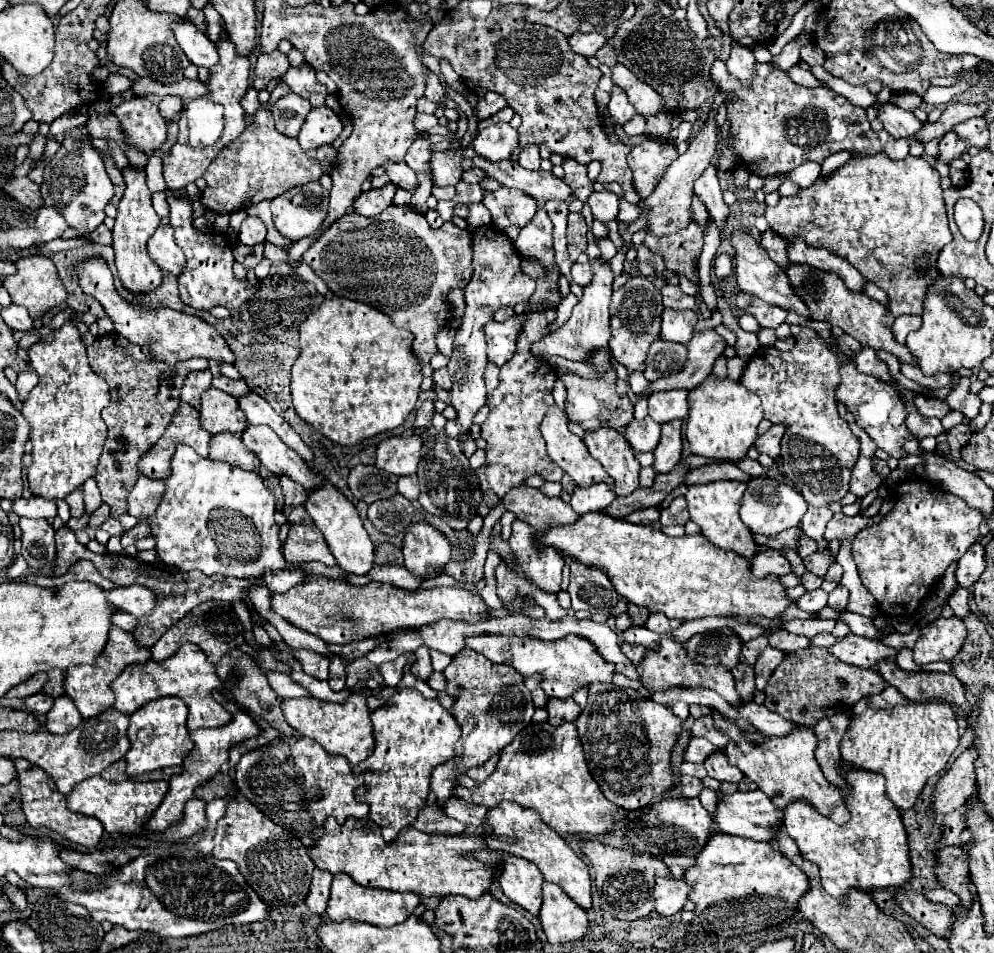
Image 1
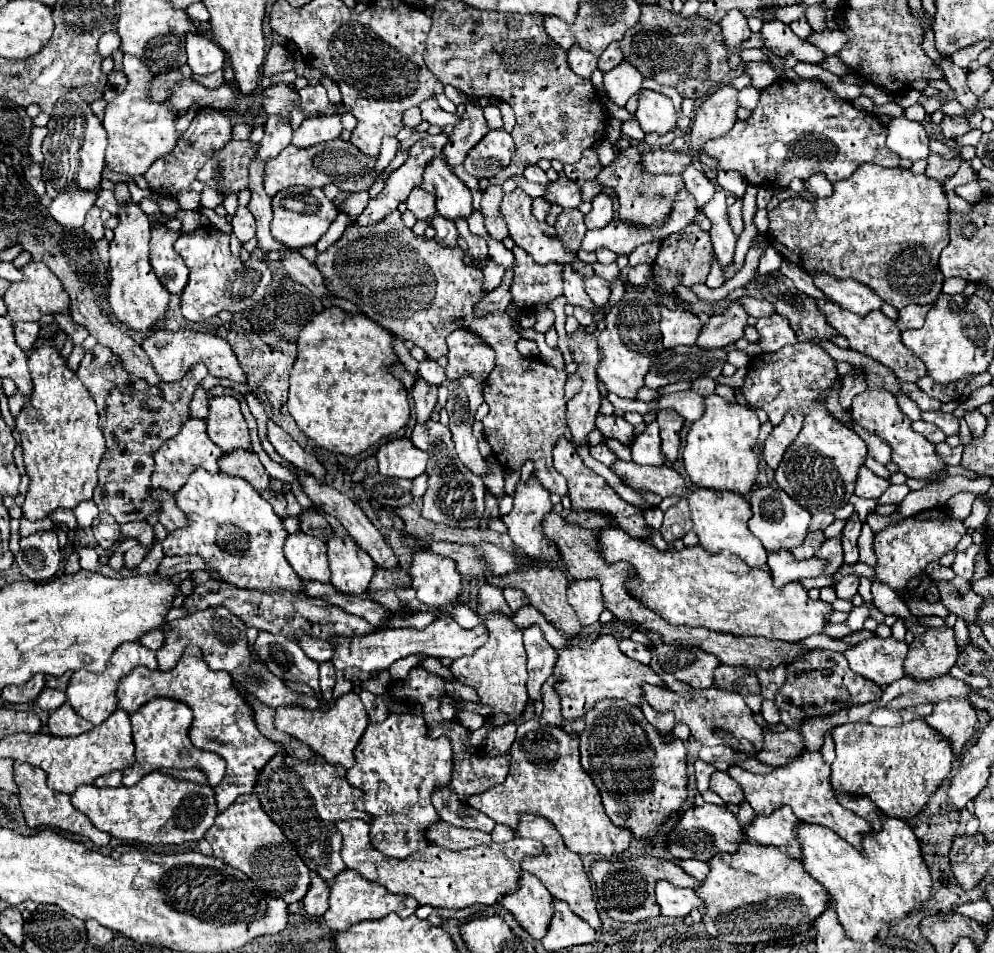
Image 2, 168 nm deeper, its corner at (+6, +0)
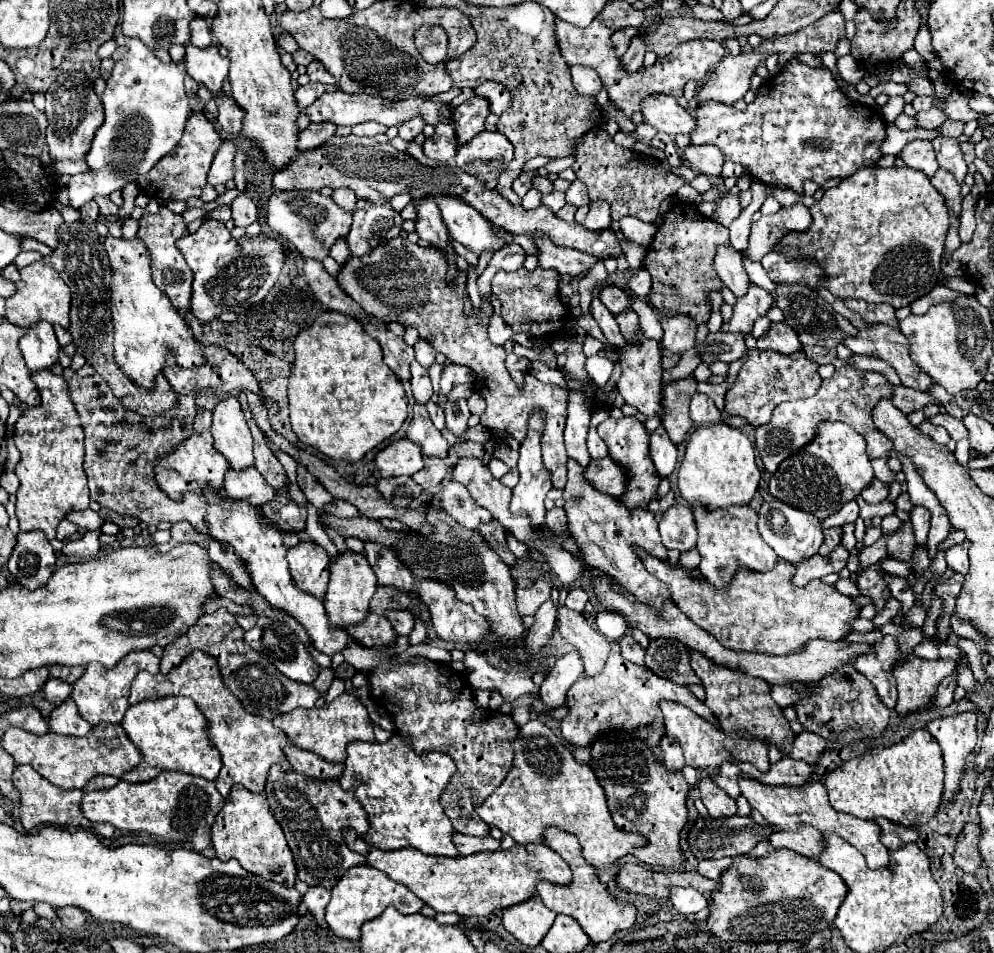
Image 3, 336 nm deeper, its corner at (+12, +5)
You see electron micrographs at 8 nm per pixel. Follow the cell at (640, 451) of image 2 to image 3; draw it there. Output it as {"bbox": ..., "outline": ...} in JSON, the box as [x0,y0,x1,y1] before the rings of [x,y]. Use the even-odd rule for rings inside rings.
{"bbox":[650,427,678,477],"outline":[[[658,427],[650,435],[650,451],[652,461],[656,463],[656,471],[660,471],[662,477],[668,477],[678,463],[678,447],[670,441],[664,427]]]}

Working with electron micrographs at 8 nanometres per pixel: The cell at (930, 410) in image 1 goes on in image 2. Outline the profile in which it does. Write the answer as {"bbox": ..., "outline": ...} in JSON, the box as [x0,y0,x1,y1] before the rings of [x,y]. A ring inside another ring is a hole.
{"bbox":[922,410,958,434],"outline":[[[932,410],[932,412],[922,412],[922,420],[936,424],[944,434],[958,434],[958,418],[954,414]]]}

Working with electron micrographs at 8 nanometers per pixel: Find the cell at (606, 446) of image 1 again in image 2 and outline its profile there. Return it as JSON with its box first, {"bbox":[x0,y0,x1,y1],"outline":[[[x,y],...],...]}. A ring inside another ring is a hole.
{"bbox":[590,442,618,468],"outline":[[[604,442],[598,444],[598,446],[592,446],[592,448],[590,448],[590,454],[592,454],[592,458],[596,458],[598,462],[602,462],[602,464],[608,466],[608,468],[612,468],[614,462],[618,460],[618,456],[616,456]]]}

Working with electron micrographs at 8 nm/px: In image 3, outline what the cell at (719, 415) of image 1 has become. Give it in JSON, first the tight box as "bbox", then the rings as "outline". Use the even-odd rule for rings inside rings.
{"bbox":[678,423,760,511],"outline":[[[722,423],[698,427],[686,445],[684,461],[678,471],[680,495],[690,507],[706,507],[708,511],[726,509],[732,505],[748,505],[758,489],[760,469],[750,439],[734,427]]]}

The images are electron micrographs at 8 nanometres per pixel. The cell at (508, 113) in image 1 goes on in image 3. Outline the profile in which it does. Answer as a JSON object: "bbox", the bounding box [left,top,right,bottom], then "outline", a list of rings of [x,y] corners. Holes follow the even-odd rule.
{"bbox":[454,95,490,145],"outline":[[[474,95],[468,101],[464,101],[462,105],[458,105],[454,109],[454,115],[456,115],[454,129],[460,139],[460,145],[468,143],[470,139],[474,139],[478,133],[482,133],[486,129],[484,123],[486,123],[486,117],[490,115],[490,101]]]}

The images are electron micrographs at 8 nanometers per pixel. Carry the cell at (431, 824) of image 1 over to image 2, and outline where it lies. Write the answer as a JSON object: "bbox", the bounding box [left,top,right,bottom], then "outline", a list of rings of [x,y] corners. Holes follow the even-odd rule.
{"bbox":[426,820,492,850],"outline":[[[438,820],[438,824],[430,824],[426,828],[426,838],[434,840],[436,844],[442,844],[444,848],[452,850],[464,850],[464,848],[474,848],[478,844],[490,844],[492,838],[486,832],[480,830],[466,830],[466,828],[456,828],[446,824],[444,820]]]}

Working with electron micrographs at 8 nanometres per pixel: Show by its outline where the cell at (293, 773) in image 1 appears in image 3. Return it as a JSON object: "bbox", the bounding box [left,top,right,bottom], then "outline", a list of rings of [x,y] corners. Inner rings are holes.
{"bbox":[264,765,368,889],"outline":[[[280,765],[272,767],[264,789],[268,803],[280,821],[288,847],[294,855],[298,879],[308,887],[332,889],[344,871],[356,865],[366,865],[366,859],[350,851],[344,843],[342,831],[356,829],[360,835],[368,831],[368,817],[354,791],[344,791],[338,783],[316,783],[316,779],[304,779],[296,771],[282,771]]]}

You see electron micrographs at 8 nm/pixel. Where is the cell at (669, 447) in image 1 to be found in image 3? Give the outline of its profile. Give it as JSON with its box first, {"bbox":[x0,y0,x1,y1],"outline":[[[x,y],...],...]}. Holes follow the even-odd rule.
{"bbox":[662,377,696,445],"outline":[[[686,377],[678,379],[674,383],[668,383],[664,387],[664,411],[666,415],[662,417],[662,425],[666,427],[670,439],[680,445],[686,437],[686,433],[692,429],[692,419],[688,413],[690,407],[690,397],[696,393],[696,379]]]}

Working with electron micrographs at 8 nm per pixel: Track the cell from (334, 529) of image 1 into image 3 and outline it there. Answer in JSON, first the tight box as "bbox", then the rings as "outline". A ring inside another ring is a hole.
{"bbox":[324,551,378,629],"outline":[[[354,551],[340,555],[338,561],[334,561],[330,567],[330,583],[328,583],[328,593],[324,599],[330,627],[346,629],[348,625],[362,623],[370,611],[370,599],[376,593],[376,587],[378,587],[376,575],[372,567],[368,567],[368,561],[364,559],[364,555],[358,555]]]}

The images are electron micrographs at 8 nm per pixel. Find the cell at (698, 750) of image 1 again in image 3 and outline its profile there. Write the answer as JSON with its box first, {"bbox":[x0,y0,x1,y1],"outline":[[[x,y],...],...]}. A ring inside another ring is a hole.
{"bbox":[738,757,814,785],"outline":[[[782,757],[778,763],[770,765],[770,771],[768,775],[760,775],[760,771],[752,765],[744,765],[744,763],[738,763],[738,767],[752,775],[754,779],[766,783],[766,785],[804,785],[810,777],[812,777],[812,769],[814,765],[806,763],[806,761],[796,761],[796,759],[790,759],[790,757]]]}

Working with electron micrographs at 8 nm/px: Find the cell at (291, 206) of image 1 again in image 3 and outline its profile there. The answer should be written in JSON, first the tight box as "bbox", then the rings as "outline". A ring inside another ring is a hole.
{"bbox":[266,191,352,261],"outline":[[[276,191],[268,201],[266,219],[284,243],[294,245],[302,257],[316,261],[328,257],[330,247],[338,239],[346,239],[352,227],[352,213],[340,209],[332,197],[324,197],[318,191]]]}

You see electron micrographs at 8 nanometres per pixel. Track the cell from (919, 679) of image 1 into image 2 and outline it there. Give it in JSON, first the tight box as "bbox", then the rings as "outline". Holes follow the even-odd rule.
{"bbox":[924,698,976,752],"outline":[[[954,698],[954,702],[934,702],[934,712],[924,716],[924,722],[948,736],[954,752],[962,752],[964,744],[976,732],[976,712],[966,698]]]}

